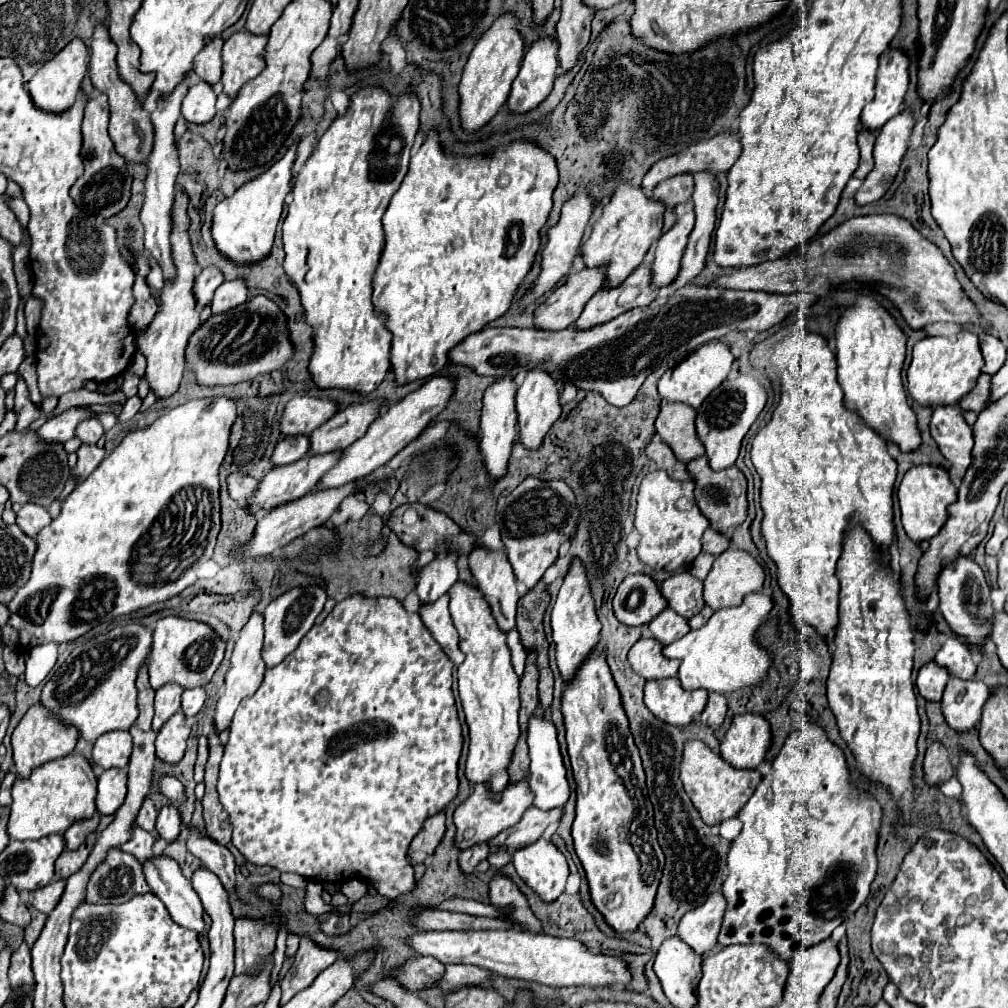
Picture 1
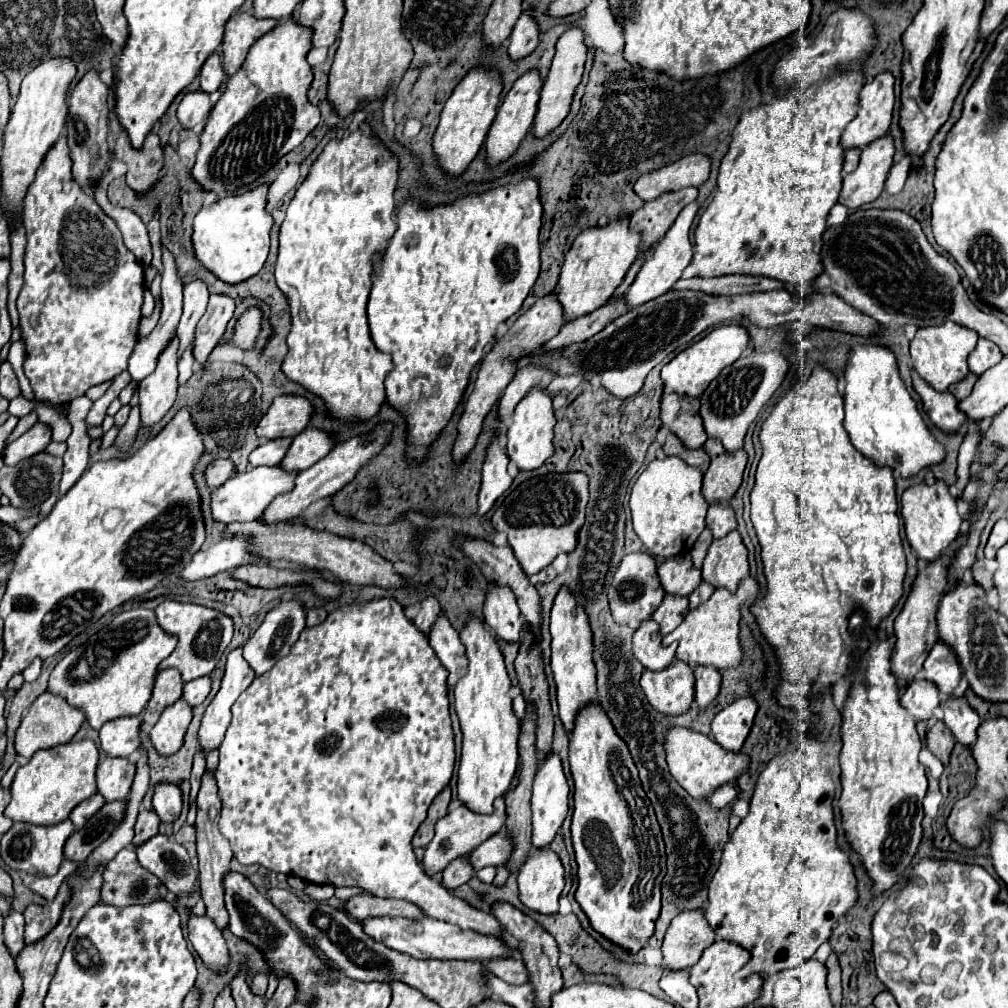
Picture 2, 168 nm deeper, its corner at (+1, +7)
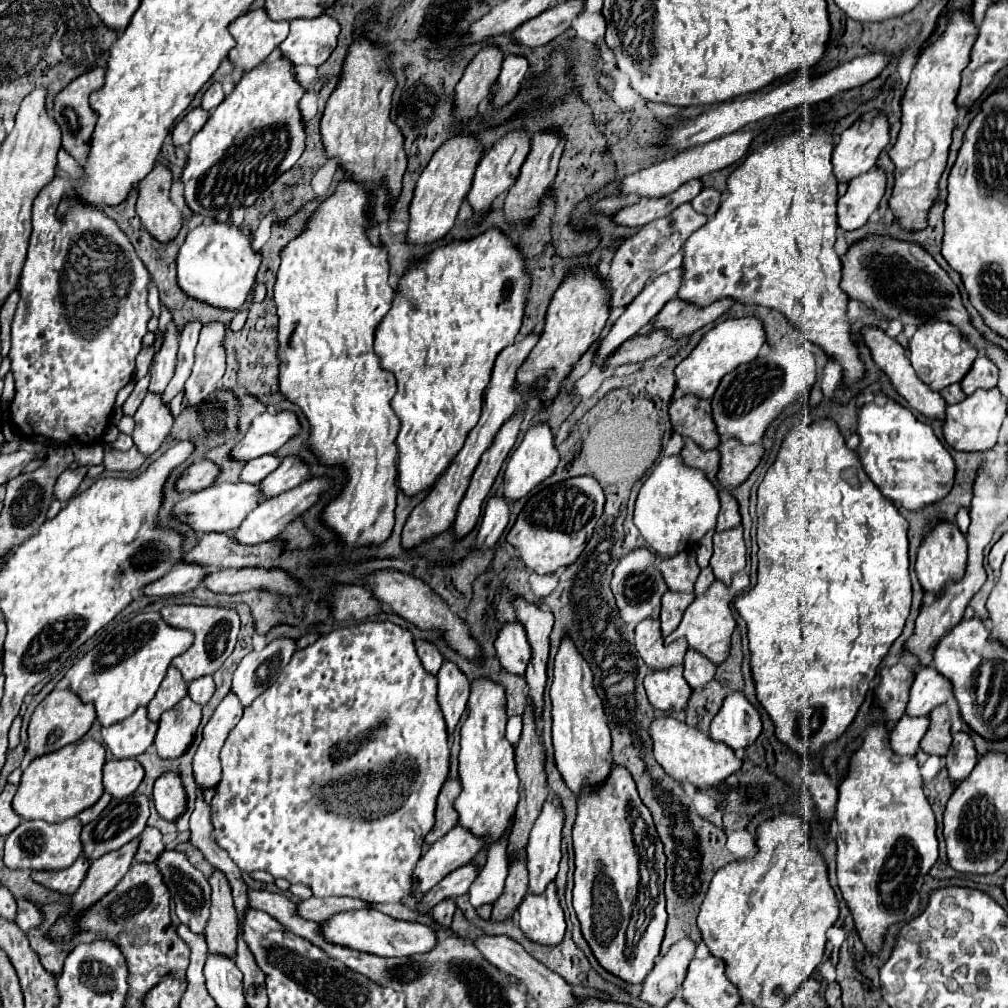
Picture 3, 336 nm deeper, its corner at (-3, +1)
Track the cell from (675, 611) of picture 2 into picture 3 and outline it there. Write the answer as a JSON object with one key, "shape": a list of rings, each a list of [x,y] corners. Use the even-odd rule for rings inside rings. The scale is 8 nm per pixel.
{"shape":[[[665,592],[663,594],[663,608],[661,608],[663,636],[669,636],[677,628],[685,608],[693,602],[693,598],[695,594],[683,594],[683,592]]]}

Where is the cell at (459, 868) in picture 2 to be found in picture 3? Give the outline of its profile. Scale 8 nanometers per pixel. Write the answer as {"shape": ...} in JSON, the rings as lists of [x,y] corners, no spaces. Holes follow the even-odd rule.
{"shape":[[[445,900],[445,902],[439,902],[439,904],[433,908],[431,920],[447,930],[447,928],[451,926],[453,914],[455,914],[455,902],[453,902],[453,900]]]}

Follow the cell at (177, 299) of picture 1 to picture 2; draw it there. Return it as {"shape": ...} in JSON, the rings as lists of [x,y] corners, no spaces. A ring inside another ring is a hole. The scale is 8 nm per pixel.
{"shape":[[[179,338],[171,340],[157,360],[157,368],[151,376],[139,382],[139,404],[141,404],[141,424],[151,426],[159,422],[175,402],[177,394],[177,350]]]}

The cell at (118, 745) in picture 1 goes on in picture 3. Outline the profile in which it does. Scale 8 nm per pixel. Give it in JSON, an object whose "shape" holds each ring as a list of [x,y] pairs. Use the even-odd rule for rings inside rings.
{"shape":[[[141,706],[141,710],[135,710],[135,714],[121,722],[101,728],[103,742],[109,746],[115,758],[135,758],[143,754],[153,744],[155,732],[157,722],[151,722],[147,718],[145,706]]]}

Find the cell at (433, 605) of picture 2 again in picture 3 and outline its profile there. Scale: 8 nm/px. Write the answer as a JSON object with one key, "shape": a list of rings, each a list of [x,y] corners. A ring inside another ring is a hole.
{"shape":[[[423,642],[419,648],[417,648],[417,656],[421,658],[421,664],[423,668],[429,672],[429,674],[437,674],[439,672],[439,666],[443,664],[443,658],[437,650],[435,644],[429,644],[429,642]]]}

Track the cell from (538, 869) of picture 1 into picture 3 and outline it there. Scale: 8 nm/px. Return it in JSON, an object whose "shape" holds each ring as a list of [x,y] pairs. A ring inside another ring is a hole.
{"shape":[[[553,882],[543,894],[525,896],[519,906],[519,928],[535,944],[557,946],[563,940],[565,918]]]}

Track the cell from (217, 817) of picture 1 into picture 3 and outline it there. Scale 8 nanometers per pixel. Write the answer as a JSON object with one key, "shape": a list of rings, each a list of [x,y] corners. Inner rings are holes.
{"shape":[[[215,870],[209,878],[209,884],[213,888],[211,894],[211,918],[207,924],[207,946],[211,954],[223,954],[233,958],[237,948],[237,912],[233,908],[231,900],[231,888],[225,876]]]}

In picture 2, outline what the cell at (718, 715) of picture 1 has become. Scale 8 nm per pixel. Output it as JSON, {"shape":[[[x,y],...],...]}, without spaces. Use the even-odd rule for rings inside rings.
{"shape":[[[695,668],[695,702],[699,708],[707,708],[719,694],[721,674],[715,668]]]}

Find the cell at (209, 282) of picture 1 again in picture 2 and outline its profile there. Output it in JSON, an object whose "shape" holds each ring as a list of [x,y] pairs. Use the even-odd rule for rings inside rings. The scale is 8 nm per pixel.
{"shape":[[[193,280],[191,284],[185,286],[185,298],[183,298],[183,316],[179,320],[177,326],[177,336],[179,336],[179,356],[183,354],[183,350],[189,346],[189,342],[193,340],[193,332],[195,326],[199,322],[199,318],[203,316],[205,308],[207,308],[207,300],[209,300],[209,292],[207,292],[207,284],[203,284],[201,280]]]}

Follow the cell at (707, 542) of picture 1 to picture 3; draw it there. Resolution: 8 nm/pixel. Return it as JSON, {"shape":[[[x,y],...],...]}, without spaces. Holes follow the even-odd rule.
{"shape":[[[719,490],[719,498],[721,498],[721,512],[719,512],[719,520],[717,520],[717,532],[735,528],[741,524],[741,514],[739,514],[739,504],[737,500],[731,496],[729,490]]]}

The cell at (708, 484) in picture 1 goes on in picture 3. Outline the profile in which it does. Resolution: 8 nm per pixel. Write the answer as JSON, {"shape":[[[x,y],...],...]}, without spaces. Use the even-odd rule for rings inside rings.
{"shape":[[[729,438],[719,444],[719,452],[721,452],[721,468],[717,474],[717,482],[719,486],[733,490],[735,486],[743,484],[749,478],[749,474],[761,462],[765,450],[761,444],[743,446],[737,438]]]}

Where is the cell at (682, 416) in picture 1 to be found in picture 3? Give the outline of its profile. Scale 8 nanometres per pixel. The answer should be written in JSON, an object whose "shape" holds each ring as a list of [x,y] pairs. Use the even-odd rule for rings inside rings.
{"shape":[[[685,394],[671,402],[669,408],[673,430],[685,438],[693,438],[703,450],[713,450],[719,446],[721,436],[715,430],[711,402],[693,394]]]}

